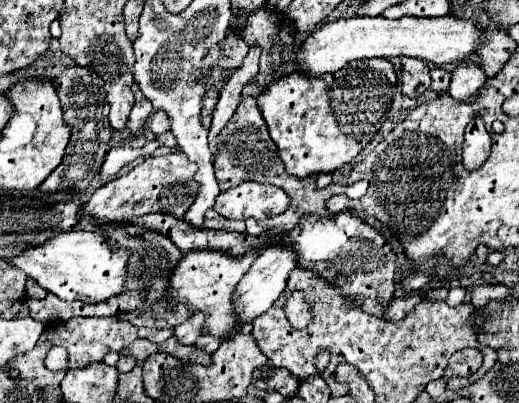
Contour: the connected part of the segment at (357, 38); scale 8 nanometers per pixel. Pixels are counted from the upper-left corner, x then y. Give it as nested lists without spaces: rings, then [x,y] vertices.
[[[355,16],[355,18],[341,18],[335,22],[323,24],[315,34],[305,38],[301,50],[295,52],[295,62],[299,72],[309,76],[319,76],[325,72],[337,72],[351,60],[363,58],[391,58],[391,56],[411,56],[425,62],[433,62],[437,66],[449,62],[467,60],[473,50],[481,44],[481,32],[477,22],[467,18],[443,16],[443,18],[399,18],[389,20],[383,16],[369,18],[369,16]]]

